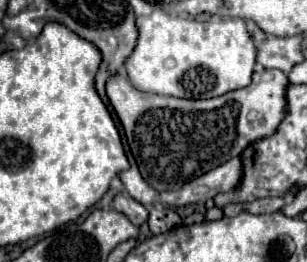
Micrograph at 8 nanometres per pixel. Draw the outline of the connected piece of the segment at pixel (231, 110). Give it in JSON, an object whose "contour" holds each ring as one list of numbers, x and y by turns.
{"contour":[[260,63,254,66,252,83,244,89,236,89,230,93,224,93,220,97,212,99,178,99,178,97,166,97,166,95,152,95,138,91,130,85,128,75,124,69,110,77,106,83,106,95,122,121,130,151,140,167,142,177,152,185,156,191,174,191,180,189,184,183,208,173,210,169,226,163,232,157,240,157,244,147,250,143,268,137,276,133,276,127,282,123,286,115,286,89,288,89,288,75,276,69,264,69]]}

